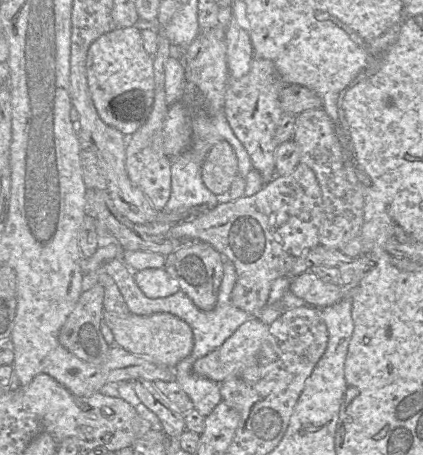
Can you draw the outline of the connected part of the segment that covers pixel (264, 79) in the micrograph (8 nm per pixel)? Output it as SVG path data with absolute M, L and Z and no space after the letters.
M254 57L250 71L239 79L229 78L226 88L223 114L247 151L253 170L266 182L275 177L275 151L278 146L274 141L274 134L285 115L280 96L286 86L288 85L271 60Z

